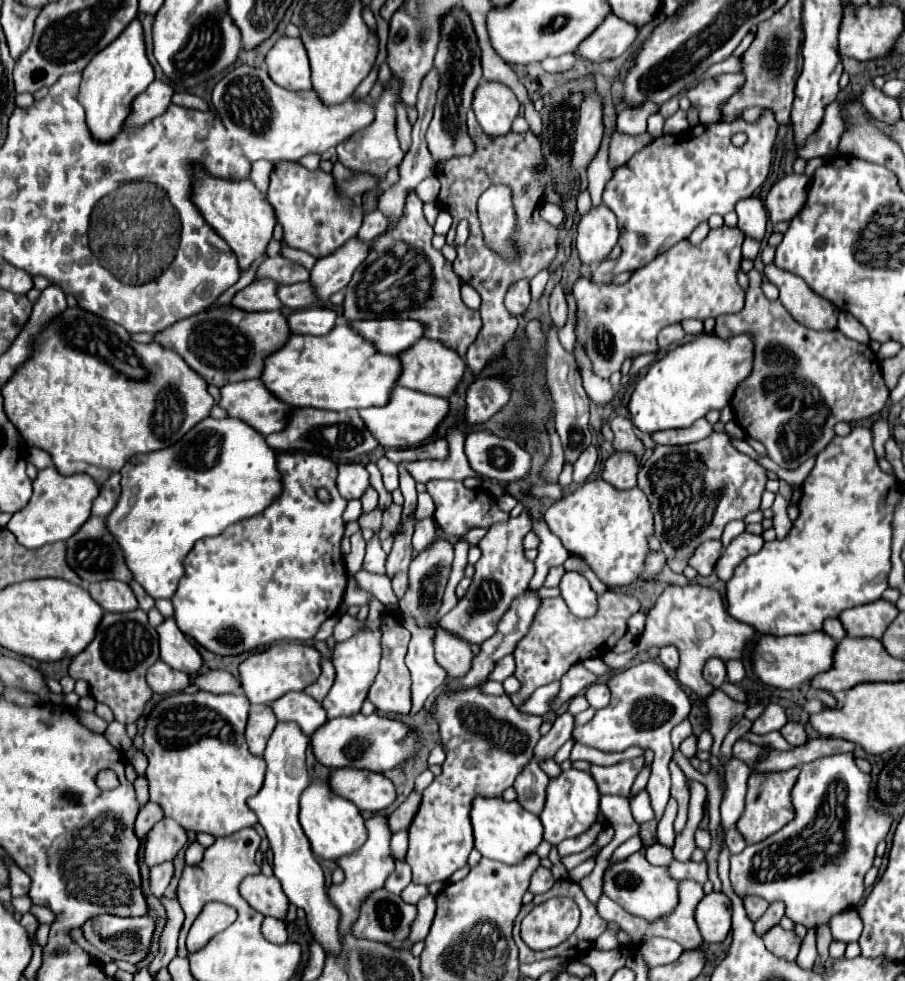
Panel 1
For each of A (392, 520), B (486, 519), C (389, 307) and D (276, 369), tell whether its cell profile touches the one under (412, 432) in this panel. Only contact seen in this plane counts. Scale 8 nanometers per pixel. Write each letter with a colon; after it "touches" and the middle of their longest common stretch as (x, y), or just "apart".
A: apart
B: apart
C: apart
D: touches (379, 405)

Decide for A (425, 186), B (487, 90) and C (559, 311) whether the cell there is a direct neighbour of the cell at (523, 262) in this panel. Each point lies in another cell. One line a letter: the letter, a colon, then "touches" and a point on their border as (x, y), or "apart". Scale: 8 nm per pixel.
A: touches (440, 185)
B: touches (481, 126)
C: apart

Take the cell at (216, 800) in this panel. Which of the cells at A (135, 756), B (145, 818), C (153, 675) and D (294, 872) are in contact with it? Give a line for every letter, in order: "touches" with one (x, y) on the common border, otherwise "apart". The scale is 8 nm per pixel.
A: touches (146, 760)
B: touches (159, 805)
C: touches (171, 693)
D: touches (258, 791)

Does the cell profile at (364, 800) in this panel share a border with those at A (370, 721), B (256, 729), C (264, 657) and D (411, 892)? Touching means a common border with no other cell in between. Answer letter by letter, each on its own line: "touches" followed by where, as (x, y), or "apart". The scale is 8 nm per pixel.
A: touches (358, 768)
B: apart
C: apart
D: apart

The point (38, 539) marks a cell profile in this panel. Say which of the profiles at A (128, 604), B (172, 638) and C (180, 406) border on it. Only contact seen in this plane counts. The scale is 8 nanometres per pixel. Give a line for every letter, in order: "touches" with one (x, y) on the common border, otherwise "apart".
A: apart
B: apart
C: touches (76, 473)

